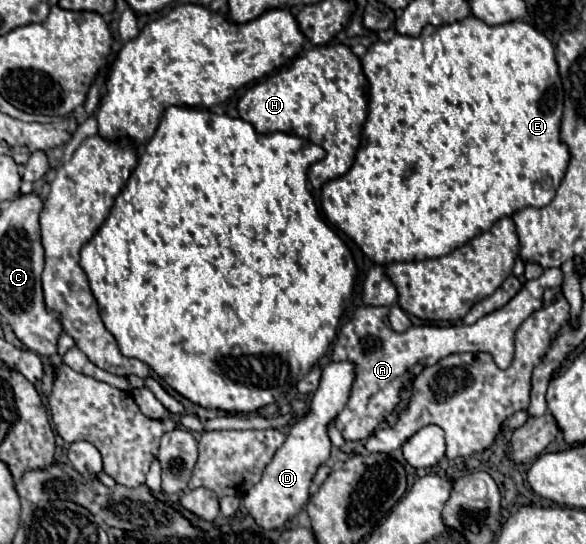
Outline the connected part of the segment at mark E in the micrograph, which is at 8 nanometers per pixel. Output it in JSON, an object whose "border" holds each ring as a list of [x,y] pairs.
{"border":[[[467,16],[455,24],[445,26],[425,26],[421,36],[401,36],[397,34],[389,44],[375,42],[365,58],[361,60],[363,72],[367,80],[371,80],[371,96],[369,96],[369,116],[363,126],[361,146],[357,150],[355,162],[351,170],[345,176],[339,176],[327,184],[323,184],[321,190],[321,208],[327,216],[327,220],[347,234],[373,262],[377,264],[391,264],[391,262],[409,262],[409,260],[427,260],[427,258],[439,258],[449,254],[451,250],[463,246],[471,238],[475,238],[481,232],[487,232],[497,220],[505,216],[513,216],[517,210],[527,206],[547,206],[555,190],[559,188],[567,164],[569,164],[569,148],[565,142],[561,142],[561,118],[564,109],[564,90],[557,70],[555,50],[549,38],[541,32],[537,32],[533,26],[513,20],[499,26],[487,26],[483,20],[475,16]]]}

